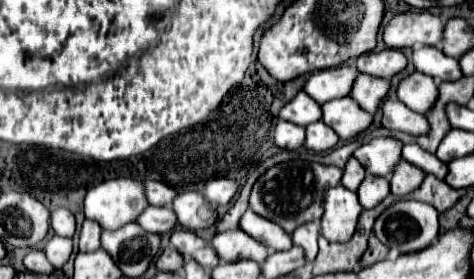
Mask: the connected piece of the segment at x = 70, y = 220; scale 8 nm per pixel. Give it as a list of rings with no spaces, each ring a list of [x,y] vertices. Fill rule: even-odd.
[[[66,208],[54,210],[50,216],[50,224],[58,236],[68,236],[68,238],[74,236],[76,220],[74,220],[74,214],[70,210],[66,210]]]

